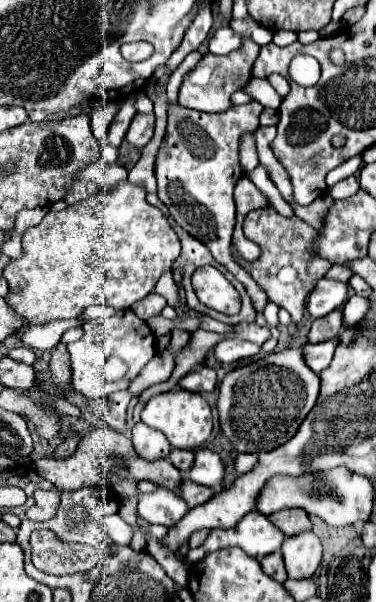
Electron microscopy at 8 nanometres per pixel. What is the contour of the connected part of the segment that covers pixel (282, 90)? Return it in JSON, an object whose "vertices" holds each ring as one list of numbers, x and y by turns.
{"vertices":[[270,75,270,77,268,77,268,81,270,81,270,85,278,91,278,95,280,95,280,97,288,95,290,85,288,85,288,81,286,81,282,75]]}

